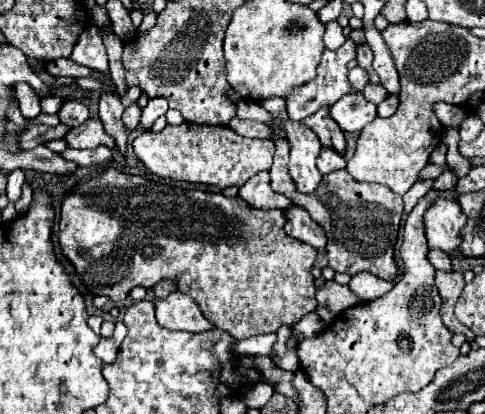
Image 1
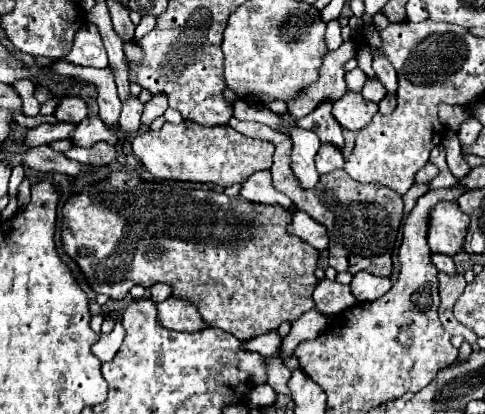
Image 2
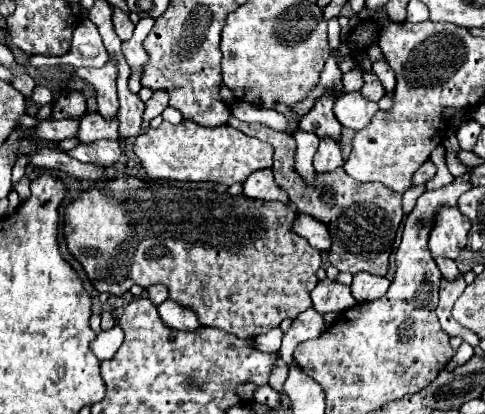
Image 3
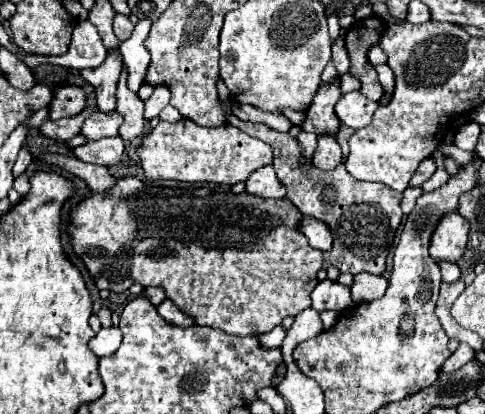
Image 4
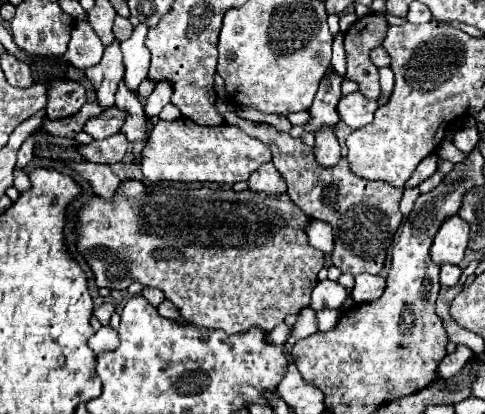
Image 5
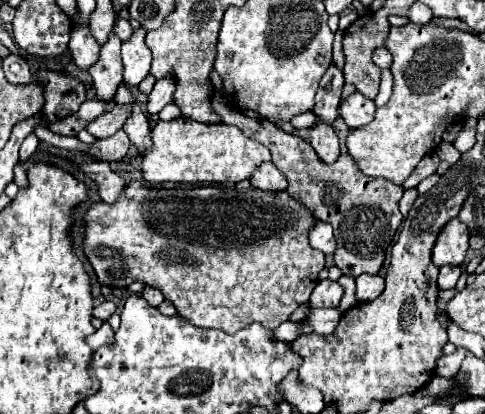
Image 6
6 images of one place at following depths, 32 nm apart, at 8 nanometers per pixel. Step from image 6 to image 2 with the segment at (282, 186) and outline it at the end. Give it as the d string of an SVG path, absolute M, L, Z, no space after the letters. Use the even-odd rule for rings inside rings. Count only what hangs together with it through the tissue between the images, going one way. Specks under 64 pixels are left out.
M270 170L254 172L242 184L240 194L250 202L260 202L260 204L280 204L284 208L290 208L290 204L292 204L292 200L288 200L288 196L284 196L282 192L276 192L276 188L272 188Z

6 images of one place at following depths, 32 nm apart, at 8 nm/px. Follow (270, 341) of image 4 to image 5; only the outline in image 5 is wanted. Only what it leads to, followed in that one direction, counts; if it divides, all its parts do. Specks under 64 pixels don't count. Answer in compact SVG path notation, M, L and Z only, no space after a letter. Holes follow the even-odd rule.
M280 324L280 326L276 326L270 334L268 334L268 342L270 344L284 344L290 336L292 336L292 330L294 330L294 326L290 326L290 324Z

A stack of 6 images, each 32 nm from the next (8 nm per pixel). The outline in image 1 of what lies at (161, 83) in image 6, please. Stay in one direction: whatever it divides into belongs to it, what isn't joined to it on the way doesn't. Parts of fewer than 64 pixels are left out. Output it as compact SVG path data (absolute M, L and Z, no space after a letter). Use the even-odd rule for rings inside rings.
M158 96L158 98L150 98L148 104L146 104L146 108L142 110L140 124L142 124L146 130L150 130L150 126L154 124L154 120L160 118L160 116L164 116L166 110L168 110L168 102L166 102L162 96Z

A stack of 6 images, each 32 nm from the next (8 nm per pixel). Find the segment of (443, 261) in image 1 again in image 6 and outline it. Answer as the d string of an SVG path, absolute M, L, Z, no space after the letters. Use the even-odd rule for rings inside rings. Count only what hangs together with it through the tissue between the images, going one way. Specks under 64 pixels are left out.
M452 266L440 268L440 274L438 274L438 292L444 292L448 288L454 288L456 286L456 280L460 278L460 274L462 274L460 268L452 268Z

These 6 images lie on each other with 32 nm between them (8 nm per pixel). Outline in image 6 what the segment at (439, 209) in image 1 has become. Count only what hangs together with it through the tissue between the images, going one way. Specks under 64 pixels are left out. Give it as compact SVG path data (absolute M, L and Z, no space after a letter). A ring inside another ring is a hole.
M456 218L440 232L436 248L432 250L432 262L440 266L460 266L468 250L468 230Z

